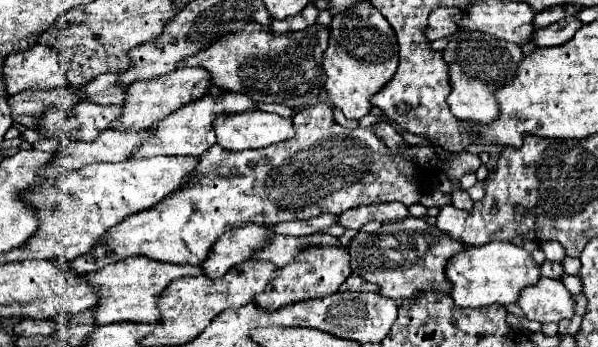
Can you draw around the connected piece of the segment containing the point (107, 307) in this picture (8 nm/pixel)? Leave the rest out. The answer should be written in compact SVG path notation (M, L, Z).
M146 256L136 258L124 258L120 262L108 264L98 272L90 272L88 282L94 286L100 286L98 296L100 304L96 306L96 324L112 324L112 322L158 322L160 320L160 308L158 298L168 288L170 282L182 278L182 276L196 276L202 274L202 266L192 264L164 264L158 260L148 260Z

